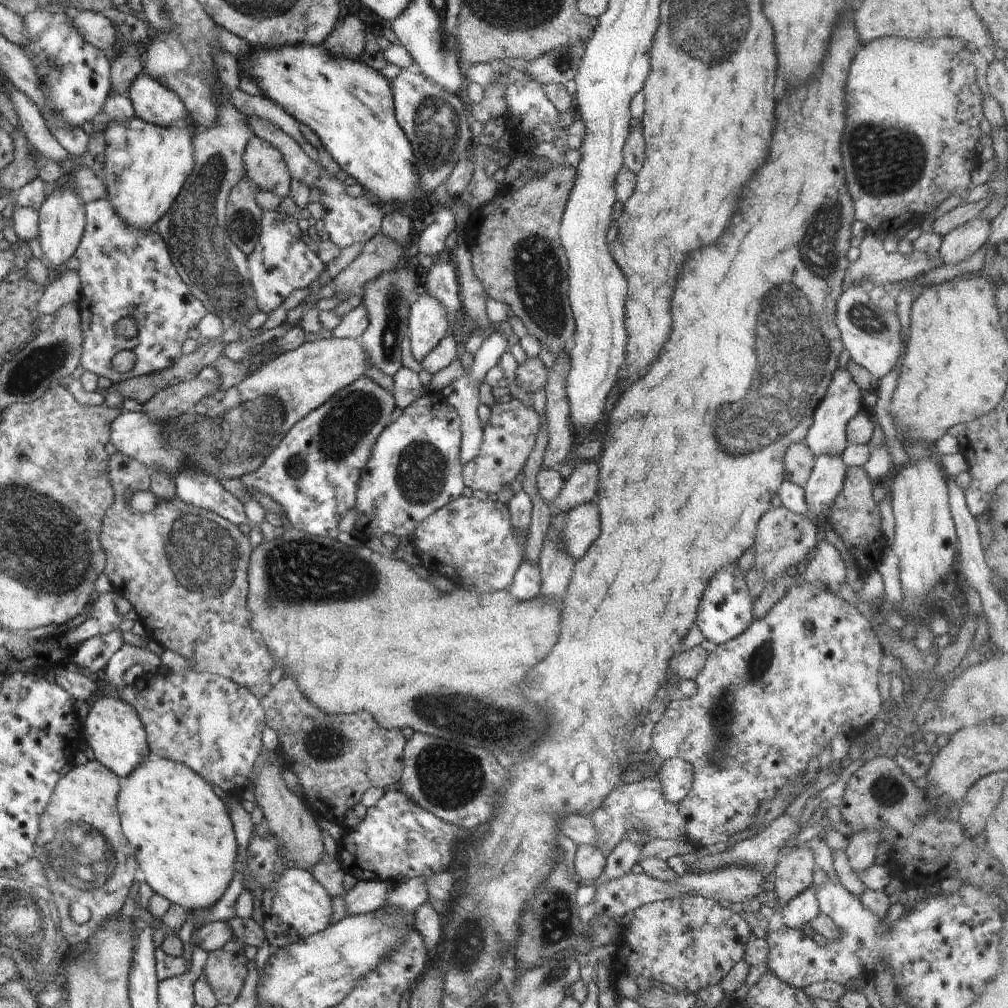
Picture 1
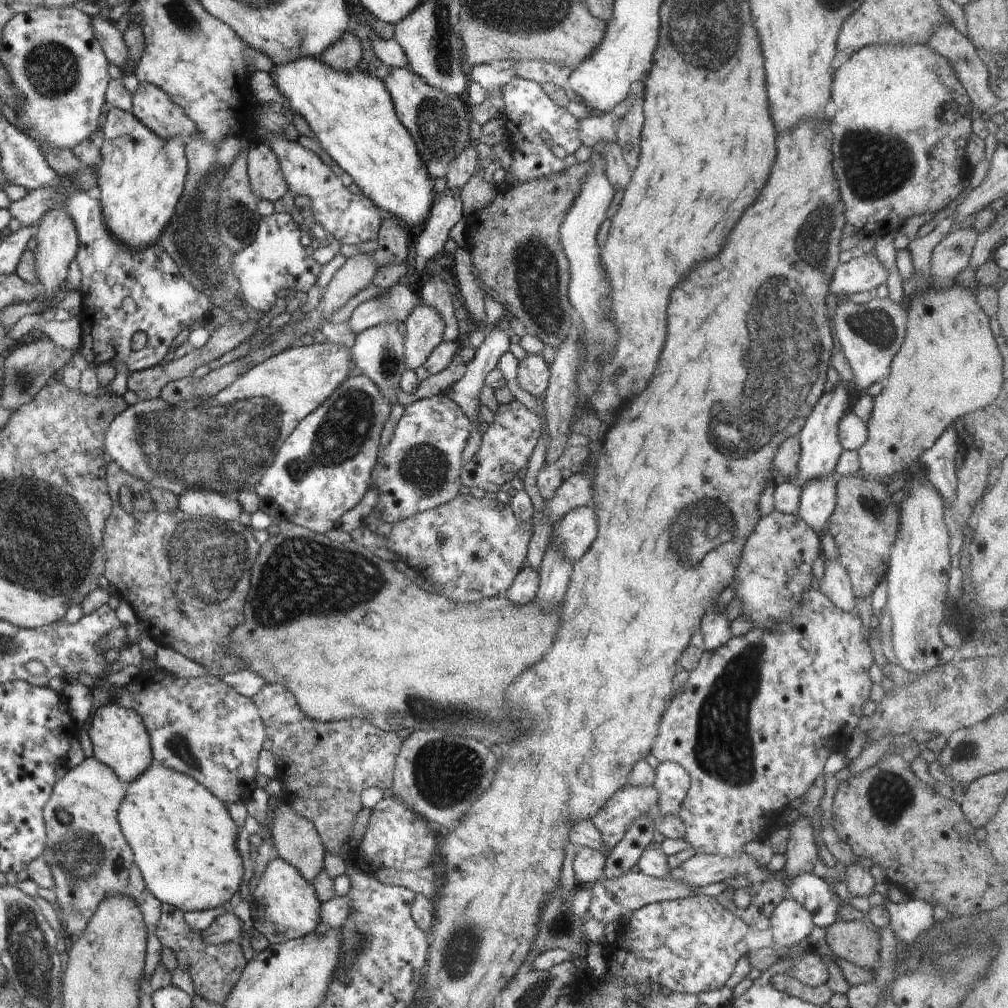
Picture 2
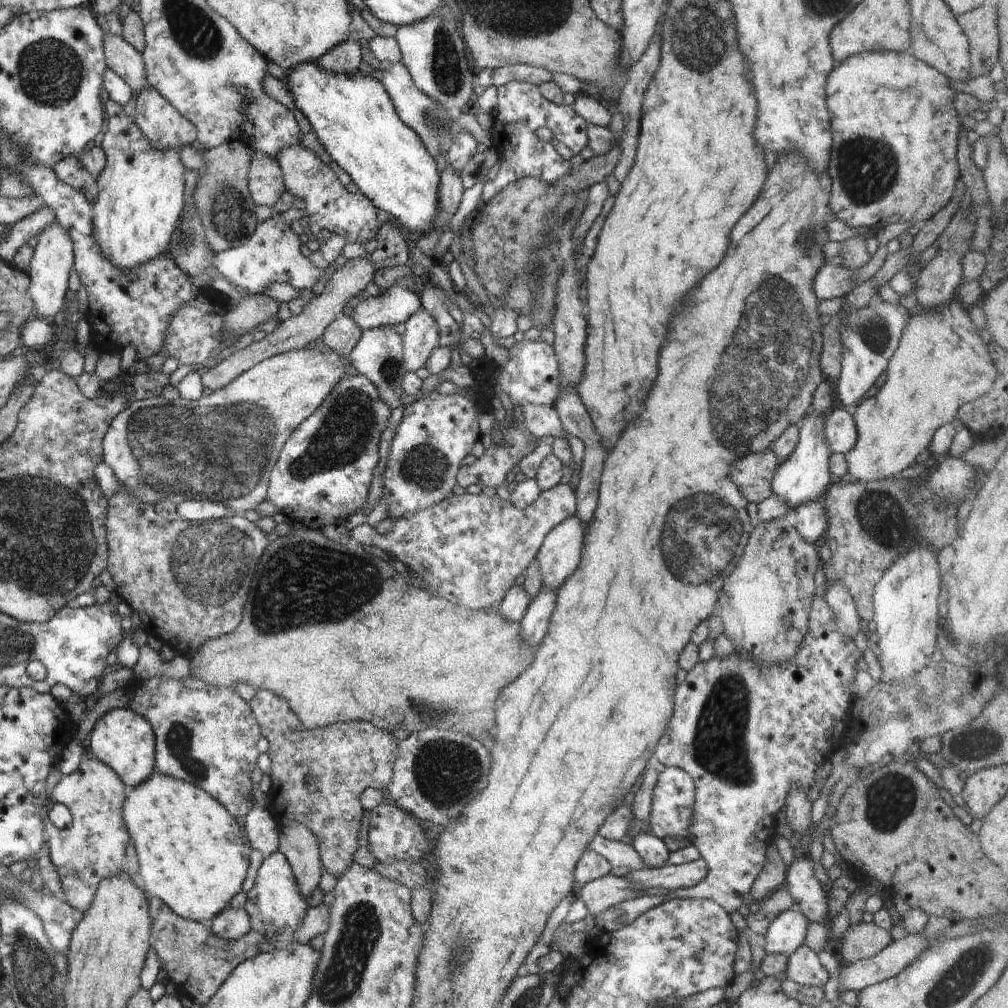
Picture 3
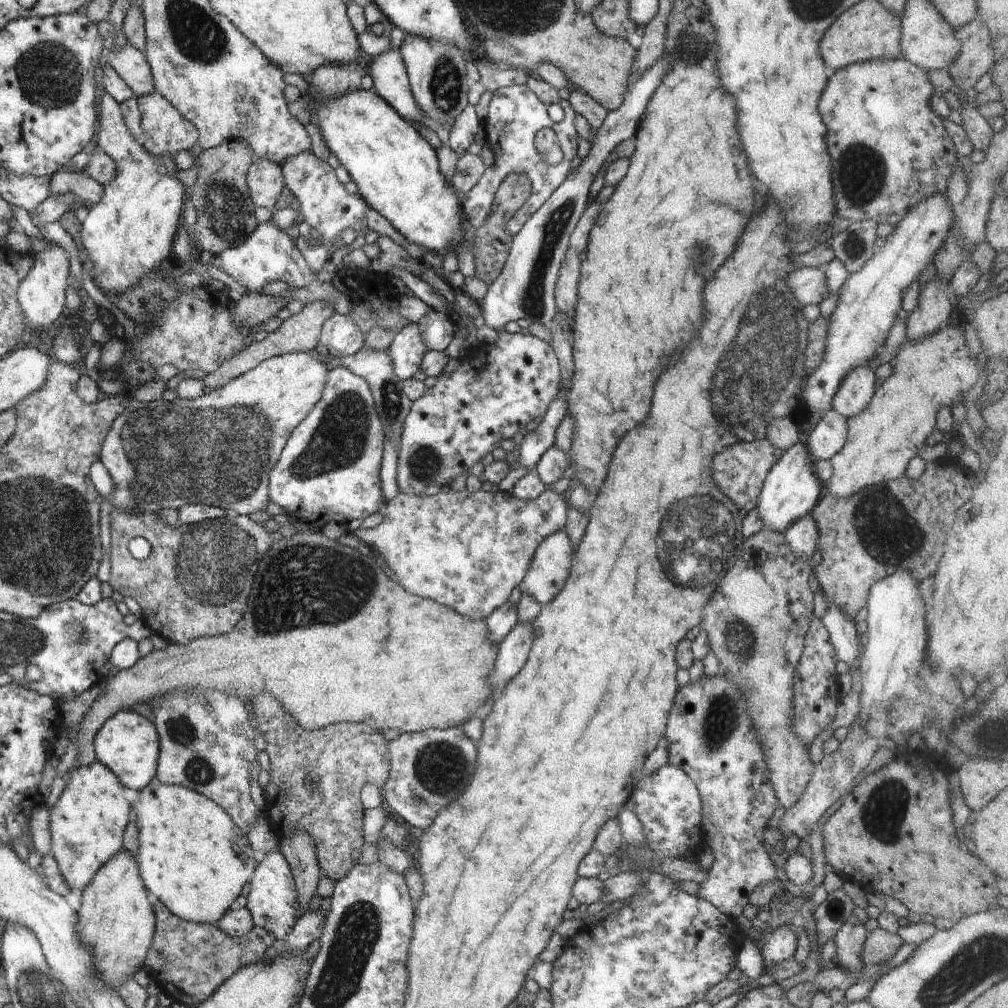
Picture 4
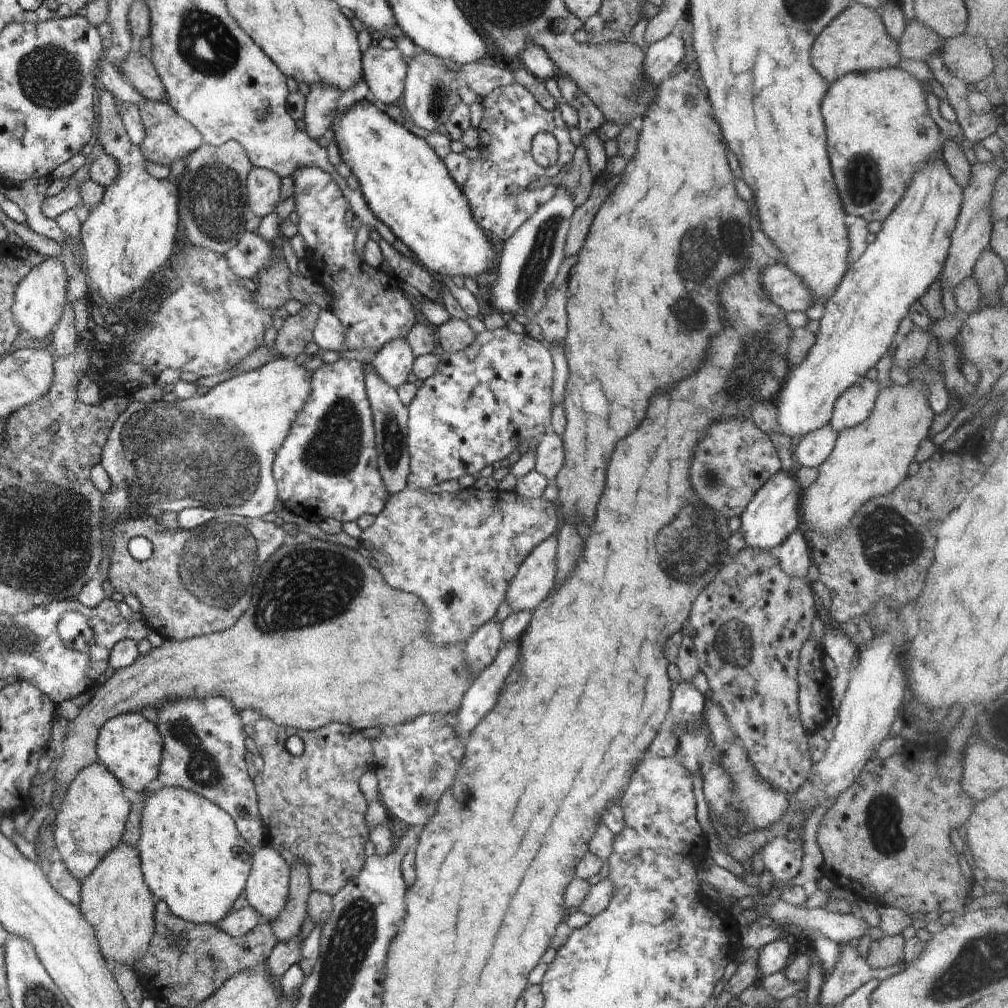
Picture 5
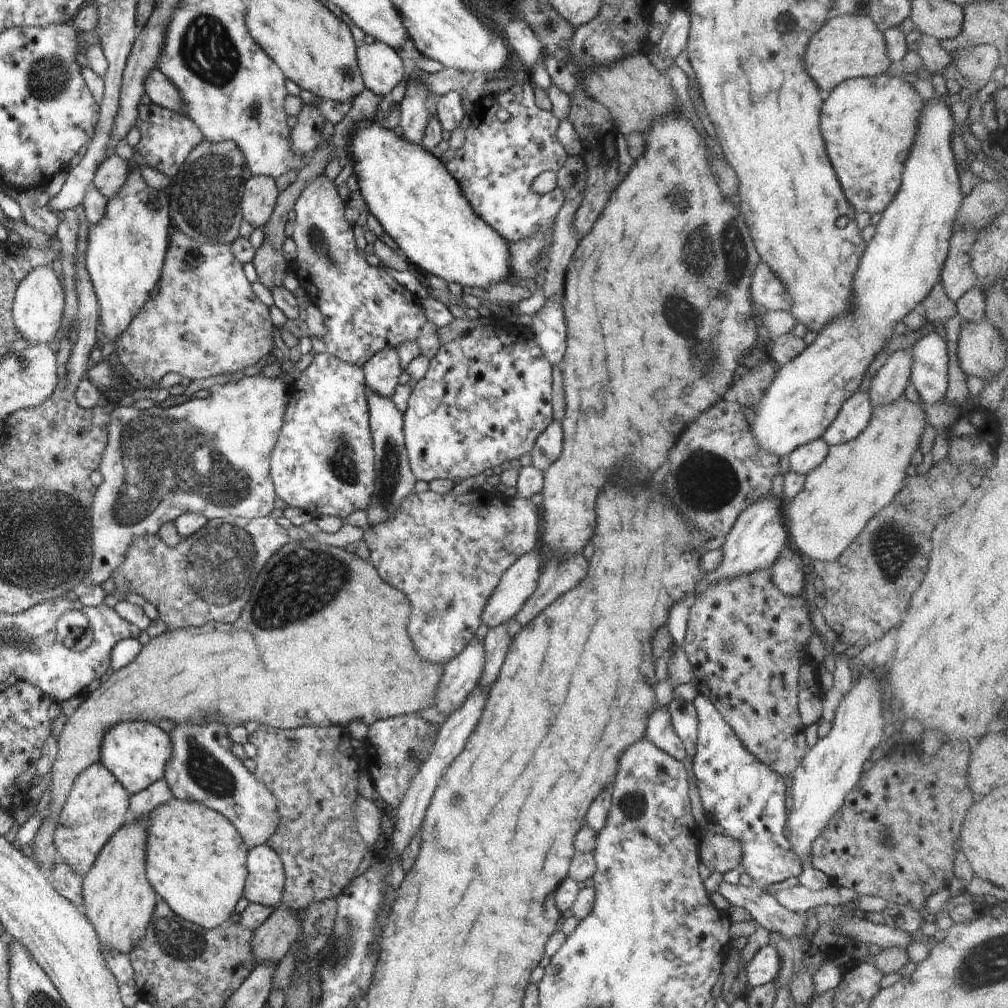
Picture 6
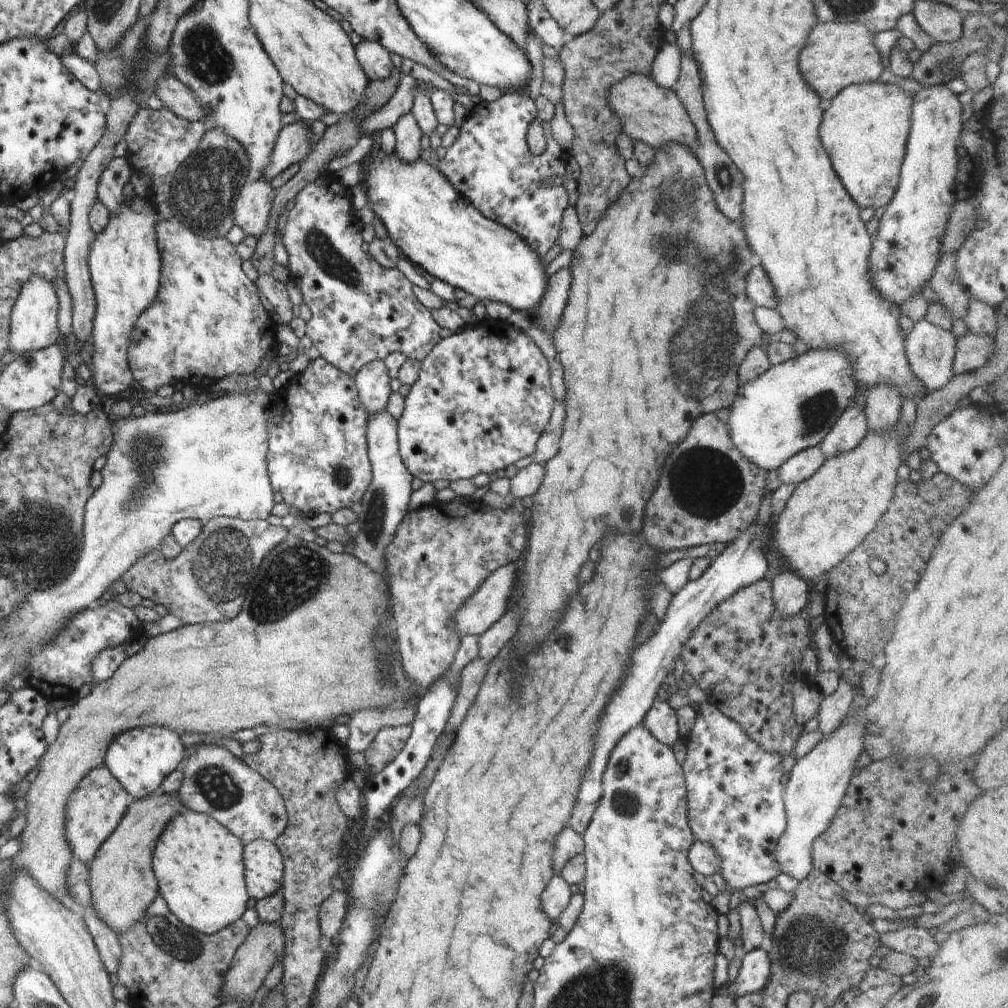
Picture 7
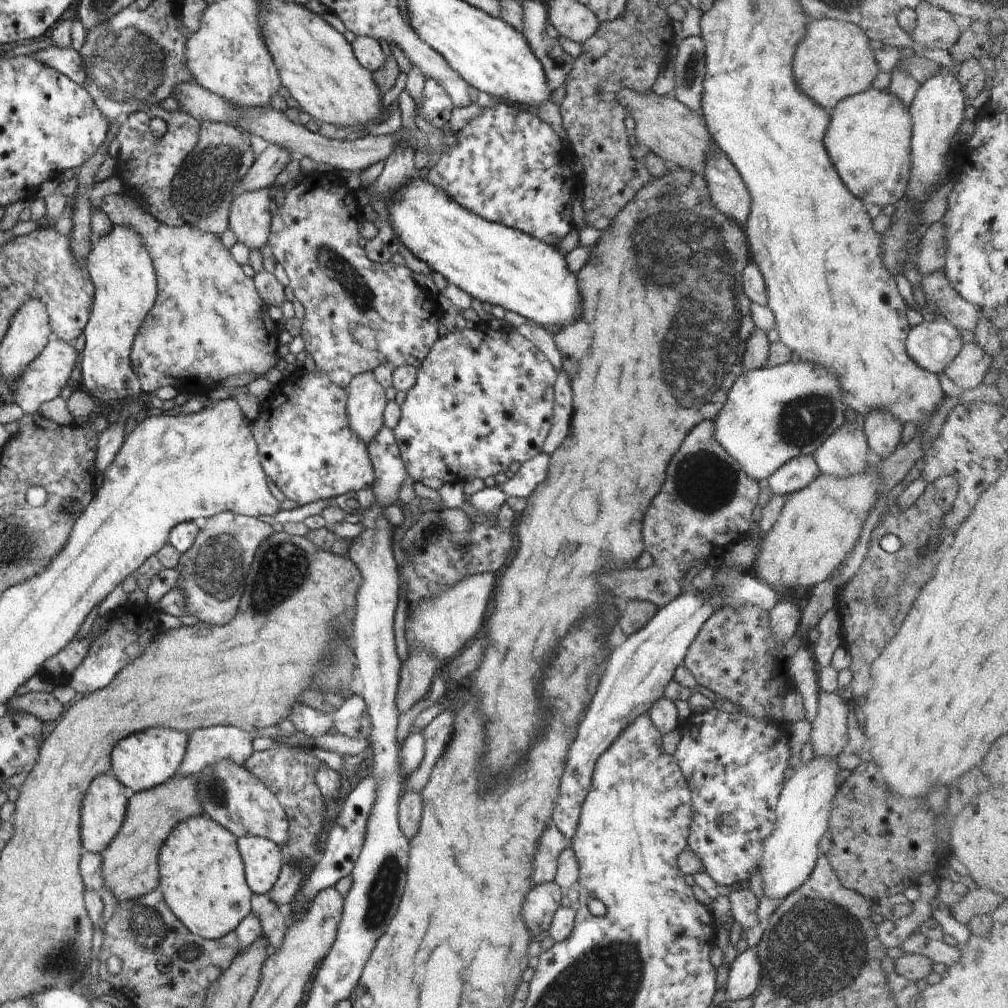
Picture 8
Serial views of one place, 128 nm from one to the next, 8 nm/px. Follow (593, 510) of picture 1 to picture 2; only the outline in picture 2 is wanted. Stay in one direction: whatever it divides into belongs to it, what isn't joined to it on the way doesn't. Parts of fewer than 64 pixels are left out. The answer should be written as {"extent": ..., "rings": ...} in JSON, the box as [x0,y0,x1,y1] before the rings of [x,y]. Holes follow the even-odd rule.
{"extent":[553,505,598,564],"rings":[[[588,505],[571,510],[563,517],[558,528],[553,528],[557,536],[557,540],[553,544],[568,561],[574,564],[583,554],[586,554],[598,534],[597,516],[591,505]]]}

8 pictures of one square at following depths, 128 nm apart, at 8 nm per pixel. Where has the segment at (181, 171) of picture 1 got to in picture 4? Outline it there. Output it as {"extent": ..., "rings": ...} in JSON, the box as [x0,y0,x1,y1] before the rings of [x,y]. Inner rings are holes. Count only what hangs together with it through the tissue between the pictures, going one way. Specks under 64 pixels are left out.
{"extent":[79,92,186,298],"rings":[[[103,92],[101,100],[101,129],[98,131],[98,144],[99,150],[104,151],[114,159],[117,166],[116,177],[114,177],[112,181],[108,182],[107,185],[103,185],[100,200],[95,205],[89,207],[88,216],[86,216],[86,219],[81,222],[79,237],[81,238],[81,243],[84,245],[84,248],[87,250],[86,252],[89,256],[90,265],[93,266],[91,277],[93,278],[94,283],[108,298],[110,298],[112,295],[117,295],[120,292],[124,292],[126,289],[132,289],[134,285],[138,284],[138,282],[146,276],[146,274],[154,272],[160,265],[160,262],[168,257],[170,254],[170,249],[173,245],[175,234],[177,233],[179,227],[178,222],[180,222],[180,212],[182,212],[182,209],[184,208],[184,193],[186,190],[183,182],[175,176],[168,163],[164,162],[163,159],[159,159],[153,154],[150,154],[149,151],[147,151],[142,145],[141,141],[134,138],[133,134],[128,130],[128,127],[124,122],[124,117],[119,102],[106,92]]]}

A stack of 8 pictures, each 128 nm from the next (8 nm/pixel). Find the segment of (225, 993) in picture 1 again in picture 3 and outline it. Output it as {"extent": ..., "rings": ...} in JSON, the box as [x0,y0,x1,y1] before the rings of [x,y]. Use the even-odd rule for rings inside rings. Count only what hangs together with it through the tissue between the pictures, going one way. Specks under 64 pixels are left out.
{"extent":[150,897,266,1005],"rings":[[[150,897],[150,914],[153,918],[153,949],[162,963],[162,968],[166,970],[170,980],[178,985],[179,995],[190,995],[202,1005],[216,994],[222,983],[242,961],[260,953],[260,944],[266,940],[254,929],[238,940],[221,939],[211,928],[182,918],[158,897]]]}

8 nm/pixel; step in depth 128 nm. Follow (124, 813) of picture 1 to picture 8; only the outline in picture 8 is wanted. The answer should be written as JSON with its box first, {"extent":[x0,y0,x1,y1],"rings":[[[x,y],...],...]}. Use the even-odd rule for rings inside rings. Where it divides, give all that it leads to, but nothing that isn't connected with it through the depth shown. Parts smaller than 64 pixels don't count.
{"extent":[158,814,253,939],"rings":[[[200,814],[174,825],[158,855],[159,889],[167,908],[203,939],[222,938],[251,912],[253,892],[246,882],[236,839],[227,828]]]}

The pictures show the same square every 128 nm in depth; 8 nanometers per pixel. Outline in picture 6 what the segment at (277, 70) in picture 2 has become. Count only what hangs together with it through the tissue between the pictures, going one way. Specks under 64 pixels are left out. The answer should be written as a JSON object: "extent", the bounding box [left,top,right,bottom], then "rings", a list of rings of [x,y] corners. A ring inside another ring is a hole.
{"extent":[347,120,512,288],"rings":[[[377,120],[360,121],[348,145],[347,156],[353,162],[354,174],[358,175],[358,186],[367,211],[376,217],[385,232],[398,243],[412,266],[421,267],[428,274],[444,278],[448,283],[470,288],[486,288],[504,282],[512,275],[507,240],[473,211],[444,162],[421,144],[397,136],[392,129],[382,127]]]}

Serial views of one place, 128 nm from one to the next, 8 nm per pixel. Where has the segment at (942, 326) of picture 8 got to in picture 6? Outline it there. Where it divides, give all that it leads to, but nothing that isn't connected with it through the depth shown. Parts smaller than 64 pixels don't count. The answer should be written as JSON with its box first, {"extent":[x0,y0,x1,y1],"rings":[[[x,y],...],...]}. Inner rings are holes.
{"extent":[910,332,949,404],"rings":[[[930,332],[911,347],[912,368],[910,368],[910,381],[920,395],[920,402],[936,404],[945,400],[948,387],[949,357],[947,343],[937,332]]]}

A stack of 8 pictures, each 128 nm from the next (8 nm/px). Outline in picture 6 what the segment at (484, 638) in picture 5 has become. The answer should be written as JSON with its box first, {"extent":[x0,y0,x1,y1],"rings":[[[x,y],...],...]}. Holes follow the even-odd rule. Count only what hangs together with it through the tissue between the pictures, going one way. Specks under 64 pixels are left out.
{"extent":[432,637,485,716],"rings":[[[474,637],[460,654],[446,662],[432,707],[448,716],[478,686],[484,667],[485,646]]]}

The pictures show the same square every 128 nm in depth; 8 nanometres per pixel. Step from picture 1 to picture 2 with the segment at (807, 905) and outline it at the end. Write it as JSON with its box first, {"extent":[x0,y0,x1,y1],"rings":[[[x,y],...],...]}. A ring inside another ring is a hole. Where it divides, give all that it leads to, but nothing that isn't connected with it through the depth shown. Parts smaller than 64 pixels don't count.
{"extent":[770,899,815,948],"rings":[[[784,899],[770,917],[775,948],[794,948],[804,943],[815,927],[810,911],[796,899]]]}

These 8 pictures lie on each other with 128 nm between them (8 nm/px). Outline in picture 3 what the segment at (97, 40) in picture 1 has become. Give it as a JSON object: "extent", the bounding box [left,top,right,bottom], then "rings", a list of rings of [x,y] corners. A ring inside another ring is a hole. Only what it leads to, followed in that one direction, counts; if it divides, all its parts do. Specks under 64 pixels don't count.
{"extent":[105,33,146,90],"rings":[[[106,33],[105,36],[106,62],[131,90],[145,88],[146,69],[141,52],[130,46],[122,35]]]}

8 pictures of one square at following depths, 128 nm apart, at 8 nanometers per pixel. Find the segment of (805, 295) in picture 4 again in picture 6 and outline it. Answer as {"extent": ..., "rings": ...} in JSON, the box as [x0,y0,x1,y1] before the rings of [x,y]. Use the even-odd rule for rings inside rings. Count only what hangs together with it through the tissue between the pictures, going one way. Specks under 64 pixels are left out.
{"extent":[751,262,792,311],"rings":[[[759,262],[754,269],[751,285],[751,300],[762,305],[768,311],[789,311],[792,306],[790,293],[777,274]]]}

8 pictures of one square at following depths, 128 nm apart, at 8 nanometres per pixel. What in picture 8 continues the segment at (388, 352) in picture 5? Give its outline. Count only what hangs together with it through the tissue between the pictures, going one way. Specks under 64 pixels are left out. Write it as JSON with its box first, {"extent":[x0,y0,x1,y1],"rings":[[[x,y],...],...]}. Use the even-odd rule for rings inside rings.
{"extent":[347,372,387,446],"rings":[[[373,372],[357,374],[347,386],[347,420],[351,429],[366,446],[373,441],[378,429],[384,425],[383,412],[387,403],[385,388],[376,380]]]}

